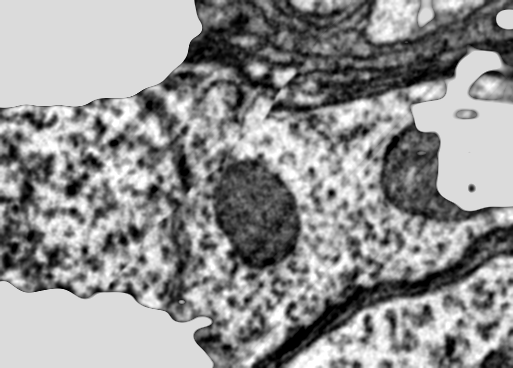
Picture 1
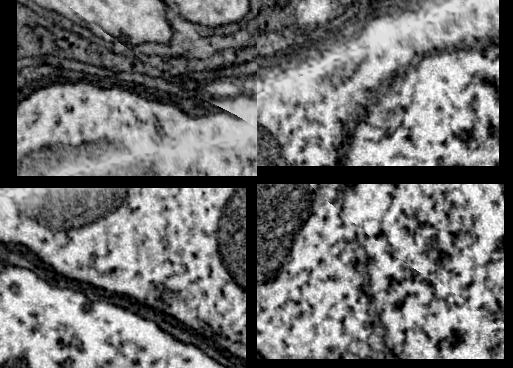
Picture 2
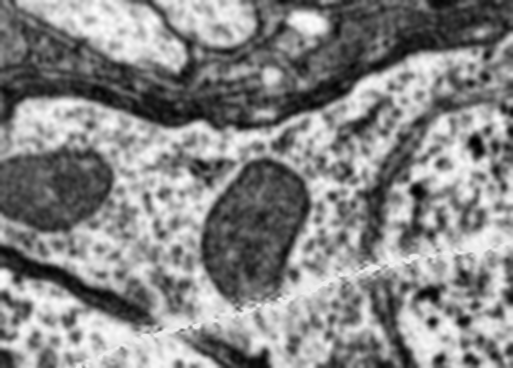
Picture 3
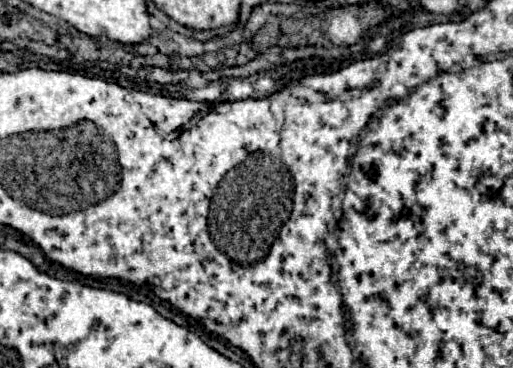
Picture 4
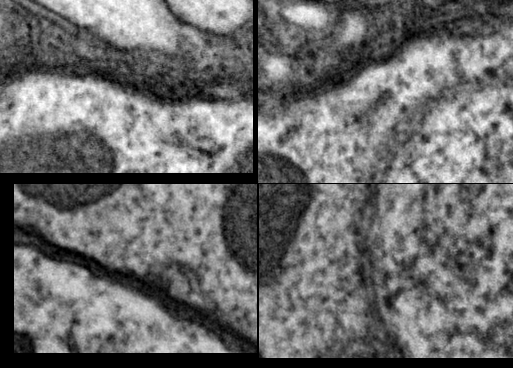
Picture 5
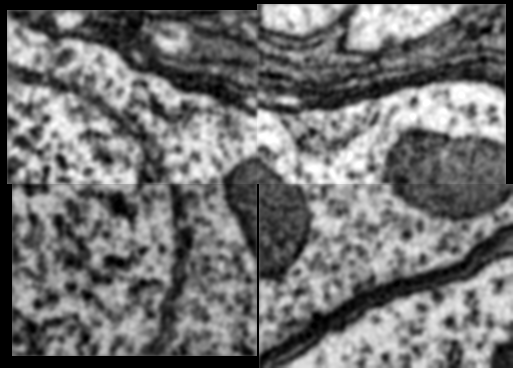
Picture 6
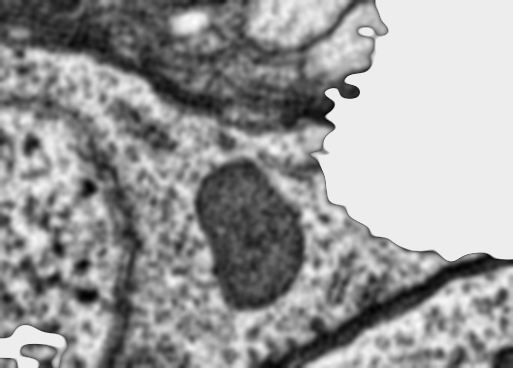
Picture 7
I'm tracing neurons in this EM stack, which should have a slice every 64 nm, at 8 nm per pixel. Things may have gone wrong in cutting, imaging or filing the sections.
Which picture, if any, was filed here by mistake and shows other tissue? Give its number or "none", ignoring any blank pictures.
none

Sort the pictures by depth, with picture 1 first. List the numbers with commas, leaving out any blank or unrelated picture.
1, 4, 6, 2, 5, 3, 7

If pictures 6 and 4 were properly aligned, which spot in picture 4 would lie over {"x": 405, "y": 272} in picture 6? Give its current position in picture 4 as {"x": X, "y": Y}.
{"x": 109, "y": 273}

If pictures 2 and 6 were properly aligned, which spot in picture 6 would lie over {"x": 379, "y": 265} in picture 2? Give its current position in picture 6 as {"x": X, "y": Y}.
{"x": 155, "y": 256}

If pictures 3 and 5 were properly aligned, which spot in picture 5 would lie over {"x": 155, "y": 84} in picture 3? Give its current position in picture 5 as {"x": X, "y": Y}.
{"x": 157, "y": 70}

